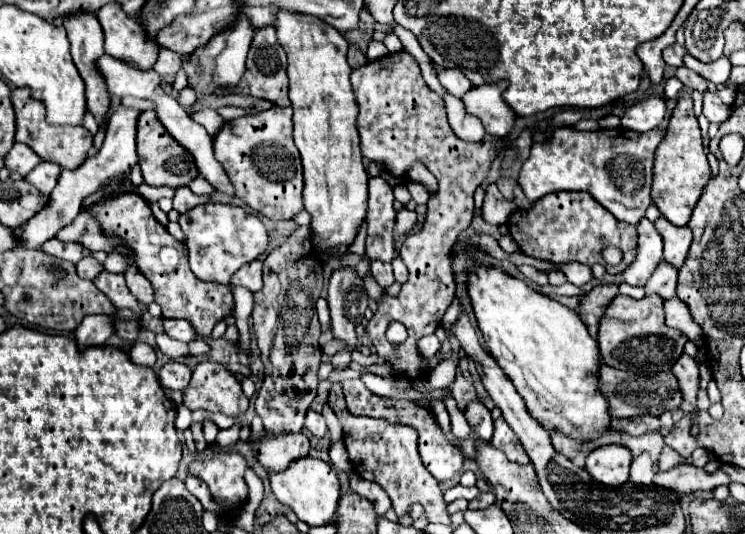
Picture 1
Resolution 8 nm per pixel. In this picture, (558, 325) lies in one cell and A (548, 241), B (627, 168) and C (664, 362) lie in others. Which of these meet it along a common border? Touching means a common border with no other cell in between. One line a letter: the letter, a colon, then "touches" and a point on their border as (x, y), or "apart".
A: apart
B: apart
C: touches (598, 351)

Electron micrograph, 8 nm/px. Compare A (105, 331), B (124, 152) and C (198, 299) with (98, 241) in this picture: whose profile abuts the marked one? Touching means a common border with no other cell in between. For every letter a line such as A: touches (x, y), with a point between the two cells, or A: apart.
A: apart
B: touches (67, 224)
C: touches (104, 232)

